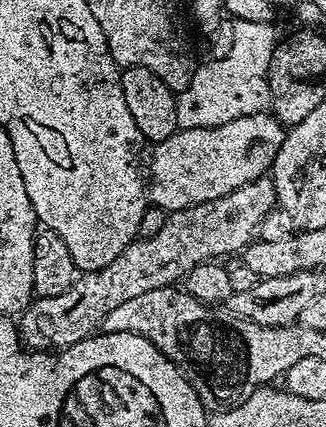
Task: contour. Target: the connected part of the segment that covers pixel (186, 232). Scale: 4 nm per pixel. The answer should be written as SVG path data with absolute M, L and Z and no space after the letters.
M264 175L217 199L174 210L161 227L161 231L157 231L157 235L139 237L132 241L125 247L125 251L121 251L121 255L117 255L117 259L113 259L113 263L109 263L104 269L87 271L76 276L69 291L64 291L62 295L35 297L17 321L22 344L35 351L58 351L76 345L78 341L92 336L104 324L106 318L117 314L118 308L129 299L154 288L165 288L182 282L194 265L206 265L216 259L223 259L219 257L227 257L230 253L242 254L243 250L256 240L259 224L273 212L276 205L274 183L270 176Z

